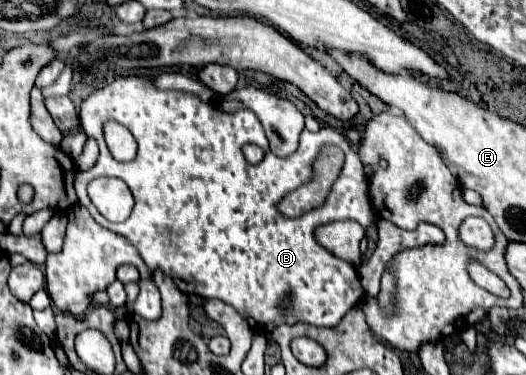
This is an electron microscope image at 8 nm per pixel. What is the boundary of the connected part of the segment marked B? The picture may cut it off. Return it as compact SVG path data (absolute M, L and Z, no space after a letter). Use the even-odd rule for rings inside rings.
M123 76L115 78L111 84L103 86L95 94L91 94L81 104L81 128L87 136L97 140L99 160L87 172L77 172L75 176L75 192L79 202L89 210L97 224L115 234L125 236L143 258L149 272L161 268L169 276L173 276L175 284L183 294L197 294L201 298L217 298L225 304L231 304L245 320L253 332L269 336L281 324L313 324L333 328L341 322L345 312L349 312L357 302L361 302L361 282L357 272L347 262L329 254L323 246L319 246L313 238L313 230L319 224L327 224L333 220L355 220L361 226L375 224L375 214L367 196L367 178L363 172L363 164L357 152L349 146L345 136L341 136L333 128L325 128L319 132L301 132L299 148L289 158L277 158L269 152L267 138L263 134L261 122L249 110L239 114L223 114L215 104L205 104L197 96L187 92L171 92L155 88L151 78L139 76ZM105 120L117 120L129 128L135 136L139 150L137 158L129 164L117 162L101 136L101 126ZM257 144L265 150L263 162L257 166L247 164L241 146ZM335 144L345 152L345 166L341 176L335 182L325 206L303 214L301 218L289 218L277 210L277 204L293 190L307 182L307 164L313 164L321 152L321 146ZM99 176L117 176L121 178L131 194L135 196L135 208L127 222L111 224L107 222L97 208L91 204L87 196L87 184ZM283 298L289 298L285 306L285 314L281 310Z

